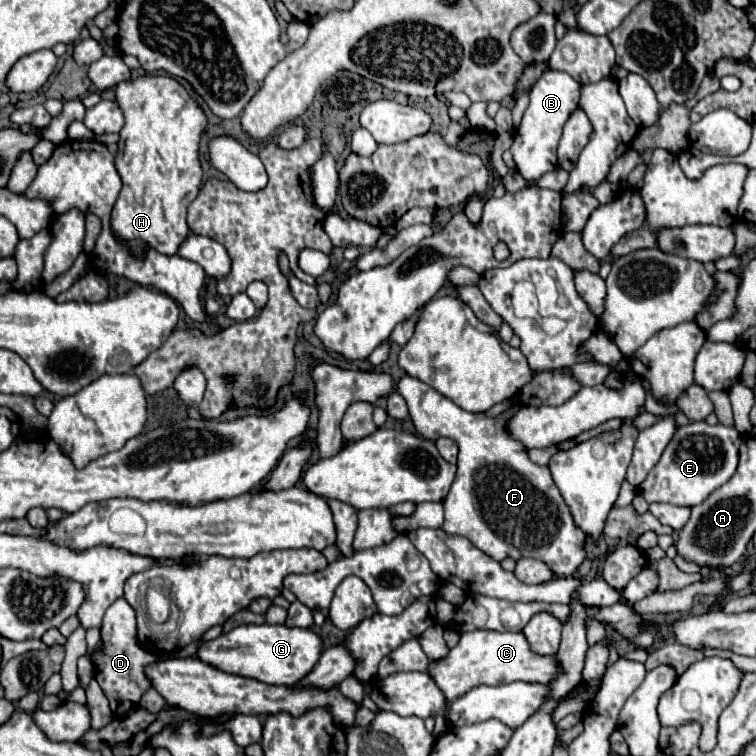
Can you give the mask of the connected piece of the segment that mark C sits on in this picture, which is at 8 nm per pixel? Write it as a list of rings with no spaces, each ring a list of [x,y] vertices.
[[[473,630],[463,632],[459,644],[449,650],[445,658],[429,662],[429,676],[445,694],[447,702],[463,696],[479,684],[507,684],[507,682],[541,682],[557,678],[561,668],[553,656],[539,656],[529,650],[529,644],[521,632],[491,632],[491,630]]]

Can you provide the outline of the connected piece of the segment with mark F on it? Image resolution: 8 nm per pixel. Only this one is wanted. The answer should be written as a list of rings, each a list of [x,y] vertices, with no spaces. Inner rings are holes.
[[[407,374],[397,380],[397,392],[407,402],[409,412],[413,410],[417,434],[427,440],[447,436],[459,444],[457,476],[447,500],[443,500],[445,524],[441,528],[449,536],[471,540],[475,548],[497,562],[507,556],[513,560],[537,558],[543,560],[555,576],[573,576],[585,560],[585,536],[575,528],[549,468],[533,464],[525,446],[509,434],[509,418],[517,414],[521,404],[511,402],[499,416],[471,414],[429,384]]]

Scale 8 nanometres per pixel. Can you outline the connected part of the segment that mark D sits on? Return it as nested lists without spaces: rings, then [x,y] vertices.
[[[125,598],[115,600],[103,618],[103,626],[101,626],[101,640],[103,640],[103,648],[99,652],[93,654],[93,664],[95,664],[95,678],[99,682],[99,686],[103,688],[105,696],[111,702],[111,710],[117,716],[123,716],[125,712],[133,710],[139,702],[139,696],[143,696],[143,692],[147,692],[147,688],[151,686],[149,680],[143,674],[143,666],[155,662],[157,658],[153,654],[147,654],[139,644],[137,644],[137,628],[135,628],[135,612],[133,608],[127,604]]]

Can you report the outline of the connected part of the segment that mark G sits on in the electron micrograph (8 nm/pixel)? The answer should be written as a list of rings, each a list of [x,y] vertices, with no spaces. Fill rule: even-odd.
[[[245,624],[237,626],[227,634],[221,634],[213,640],[199,642],[197,658],[205,664],[211,664],[227,674],[237,674],[245,678],[259,680],[271,686],[293,686],[297,684],[319,660],[321,656],[321,638],[305,628],[287,628],[271,624]]]

